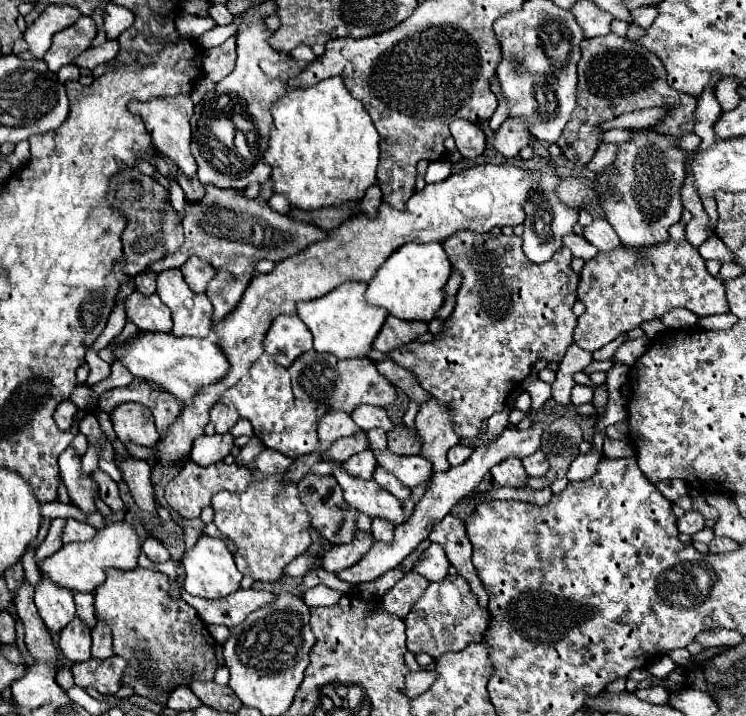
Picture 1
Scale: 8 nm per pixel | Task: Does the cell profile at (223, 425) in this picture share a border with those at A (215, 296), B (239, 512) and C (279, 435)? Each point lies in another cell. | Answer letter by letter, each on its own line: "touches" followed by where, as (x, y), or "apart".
A: apart
B: apart
C: touches (232, 406)

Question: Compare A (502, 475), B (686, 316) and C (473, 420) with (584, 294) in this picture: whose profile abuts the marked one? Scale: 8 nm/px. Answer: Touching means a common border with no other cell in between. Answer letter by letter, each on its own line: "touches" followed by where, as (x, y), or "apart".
A: apart
B: touches (682, 308)
C: touches (577, 287)

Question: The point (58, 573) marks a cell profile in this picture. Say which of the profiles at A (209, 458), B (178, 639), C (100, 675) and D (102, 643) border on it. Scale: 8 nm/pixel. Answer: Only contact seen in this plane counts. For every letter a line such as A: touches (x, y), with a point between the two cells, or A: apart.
A: apart
B: touches (112, 567)
C: apart
D: apart

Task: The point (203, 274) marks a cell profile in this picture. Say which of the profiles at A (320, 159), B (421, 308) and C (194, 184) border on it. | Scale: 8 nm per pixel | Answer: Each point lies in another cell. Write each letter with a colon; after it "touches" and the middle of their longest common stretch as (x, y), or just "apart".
A: apart
B: apart
C: apart

